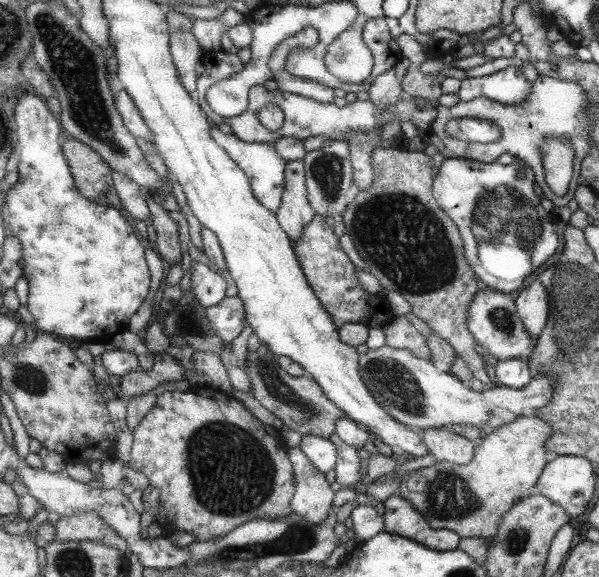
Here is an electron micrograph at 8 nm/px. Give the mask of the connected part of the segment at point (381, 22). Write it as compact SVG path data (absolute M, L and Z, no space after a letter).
M384 16L369 18L363 25L361 38L370 50L373 60L369 76L363 82L365 90L368 90L375 77L389 71L402 59L401 49L397 46L397 37L393 37L389 31L388 20Z

